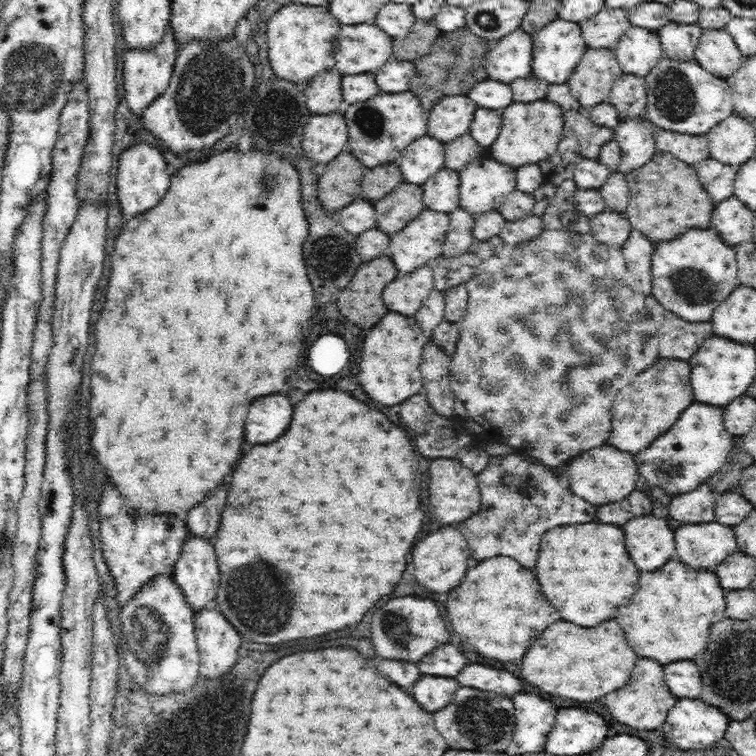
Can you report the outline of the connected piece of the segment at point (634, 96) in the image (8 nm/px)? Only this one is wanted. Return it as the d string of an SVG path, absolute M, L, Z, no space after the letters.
M620 73L614 81L608 101L618 111L619 120L630 117L647 119L647 82L645 77Z

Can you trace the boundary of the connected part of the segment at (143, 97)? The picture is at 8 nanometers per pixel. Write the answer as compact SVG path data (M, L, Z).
M171 27L166 29L166 34L163 36L162 41L150 50L128 49L124 53L123 88L125 99L136 117L141 118L144 110L168 88L180 46Z

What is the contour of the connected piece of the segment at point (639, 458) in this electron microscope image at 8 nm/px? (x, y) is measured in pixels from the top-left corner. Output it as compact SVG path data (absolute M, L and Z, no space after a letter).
M700 402L688 406L664 436L656 438L646 450L640 450L640 454L634 456L641 485L644 488L648 488L648 484L650 488L659 486L666 494L673 496L694 490L716 474L727 461L735 442L734 436L726 431L723 414L721 406L706 406Z

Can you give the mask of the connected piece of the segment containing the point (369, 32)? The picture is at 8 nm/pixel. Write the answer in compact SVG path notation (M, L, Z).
M375 23L341 25L335 67L342 76L374 74L392 58L393 44Z

